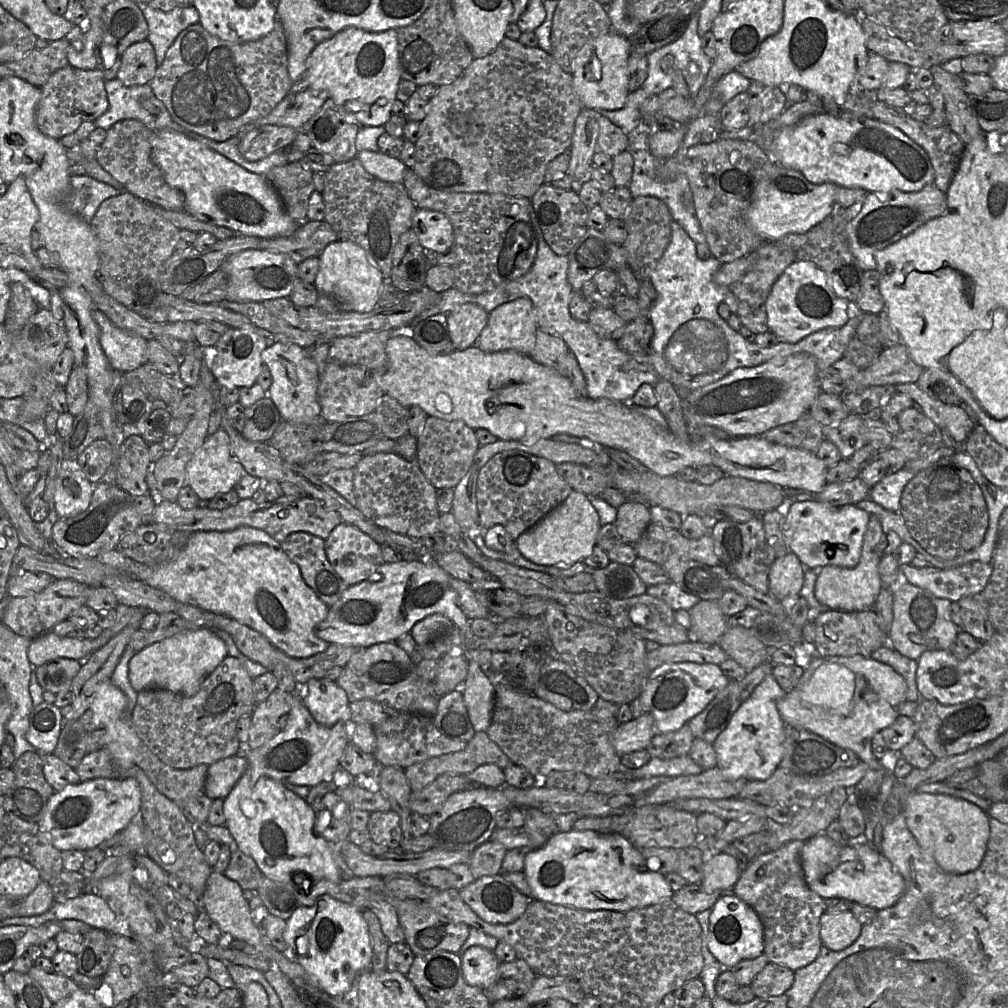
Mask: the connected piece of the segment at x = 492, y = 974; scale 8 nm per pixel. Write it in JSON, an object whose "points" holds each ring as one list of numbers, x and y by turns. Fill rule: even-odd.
{"points":[[471,946,462,956,462,970,466,981,482,989,487,989,497,980,499,966,495,953,483,946]]}

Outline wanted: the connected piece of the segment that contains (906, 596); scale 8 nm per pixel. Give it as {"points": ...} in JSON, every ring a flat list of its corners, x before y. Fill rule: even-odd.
{"points":[[905,580,893,589,893,621,888,632,889,644,901,654,918,661,928,650,950,650,959,632,951,618,951,601]]}

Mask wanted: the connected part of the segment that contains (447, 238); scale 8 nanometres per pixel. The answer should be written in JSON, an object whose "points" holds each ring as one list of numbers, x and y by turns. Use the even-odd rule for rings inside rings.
{"points":[[417,209,412,217,411,229,426,250,443,253,454,244,452,223,442,212]]}

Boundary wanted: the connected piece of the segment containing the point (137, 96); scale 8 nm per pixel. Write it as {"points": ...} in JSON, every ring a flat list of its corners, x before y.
{"points":[[117,78,104,80,109,102,108,109,93,123,96,127,108,130,115,123,125,119,134,119,151,127,156,117,143,108,141,98,149,99,155,95,149,83,143,86,125,86]]}

